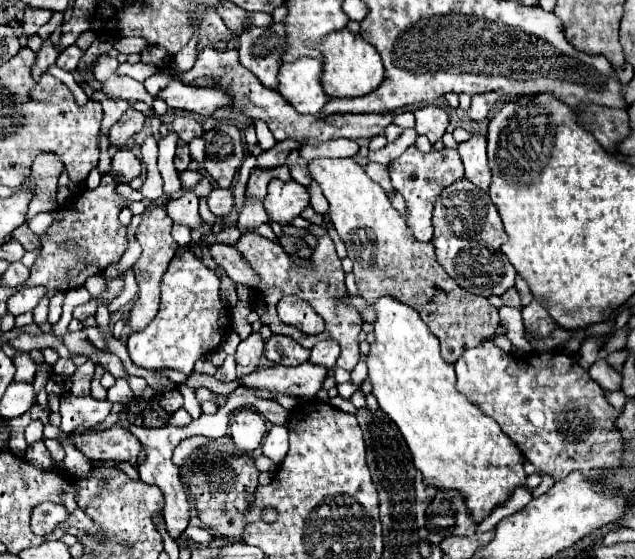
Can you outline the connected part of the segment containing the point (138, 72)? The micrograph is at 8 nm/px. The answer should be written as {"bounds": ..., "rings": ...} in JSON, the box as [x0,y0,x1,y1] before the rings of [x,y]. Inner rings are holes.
{"bounds":[118,62,158,82],"rings":[[[124,62],[124,64],[120,64],[118,74],[126,74],[126,76],[138,80],[138,82],[144,82],[144,80],[146,80],[148,76],[152,76],[156,70],[158,70],[158,68],[156,68],[154,64],[142,64],[142,62],[138,62],[138,64],[128,64],[128,62]]]}

